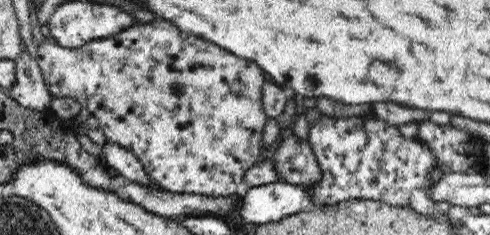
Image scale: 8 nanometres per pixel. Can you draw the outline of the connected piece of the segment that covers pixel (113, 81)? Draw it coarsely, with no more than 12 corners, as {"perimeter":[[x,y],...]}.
{"perimeter":[[167,20],[63,48],[70,96],[154,187],[233,196],[267,74]]}

